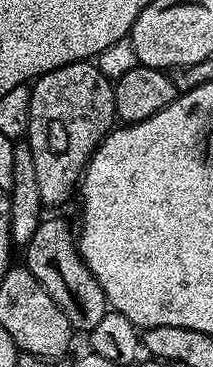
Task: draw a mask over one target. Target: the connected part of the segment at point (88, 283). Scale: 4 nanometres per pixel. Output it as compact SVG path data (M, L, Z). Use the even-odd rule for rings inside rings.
M42 218L39 229L35 229L34 236L29 244L23 249L24 266L29 272L47 289L47 294L51 296L51 301L63 309L63 317L73 326L74 332L87 333L103 321L105 312L110 310L110 305L105 300L103 289L99 281L87 269L87 265L81 259L81 253L77 249L75 231L69 228L69 223L65 219Z

